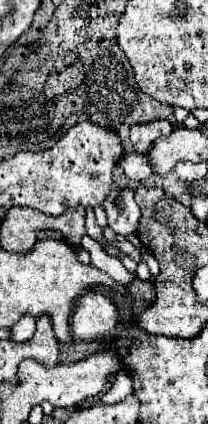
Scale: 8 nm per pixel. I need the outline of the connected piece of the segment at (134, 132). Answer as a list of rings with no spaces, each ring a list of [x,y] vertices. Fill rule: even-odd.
[[[165,119],[143,123],[143,125],[131,125],[131,145],[137,153],[145,153],[145,147],[151,145],[155,137],[161,135],[171,135],[173,125]]]

